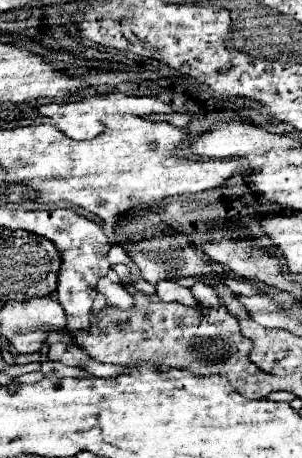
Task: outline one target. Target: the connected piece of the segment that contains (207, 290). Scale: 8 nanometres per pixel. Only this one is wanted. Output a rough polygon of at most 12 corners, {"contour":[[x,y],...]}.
{"contour":[[202,282],[191,287],[194,298],[209,308],[222,303],[214,290]]}

